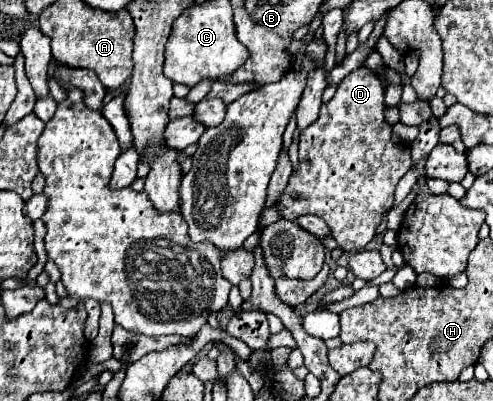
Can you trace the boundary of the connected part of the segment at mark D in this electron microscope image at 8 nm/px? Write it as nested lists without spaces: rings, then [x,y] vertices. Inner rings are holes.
[[[359,67],[349,73],[329,103],[321,105],[319,119],[313,121],[299,137],[299,167],[289,179],[277,207],[285,219],[295,221],[295,215],[319,215],[331,229],[331,237],[343,251],[355,253],[363,249],[377,233],[381,217],[393,207],[393,193],[399,179],[411,169],[409,145],[391,141],[391,125],[381,119],[385,113],[385,87],[377,73]]]

